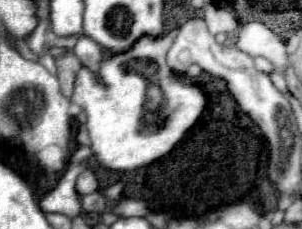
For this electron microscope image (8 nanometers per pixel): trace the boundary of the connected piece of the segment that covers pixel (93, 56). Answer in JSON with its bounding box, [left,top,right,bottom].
[72,35,102,69]

